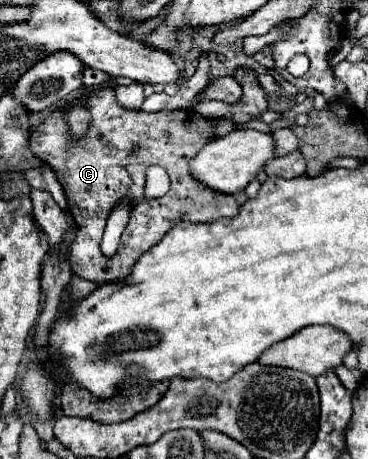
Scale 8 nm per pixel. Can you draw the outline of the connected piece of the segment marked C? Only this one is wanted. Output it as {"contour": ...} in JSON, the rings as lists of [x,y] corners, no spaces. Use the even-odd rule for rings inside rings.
{"contour":[[[81,88],[75,98],[67,104],[65,110],[53,110],[51,116],[39,124],[33,134],[31,134],[31,152],[45,162],[57,176],[59,184],[65,190],[67,202],[69,202],[69,212],[73,220],[77,218],[77,238],[69,248],[69,262],[73,268],[75,276],[81,276],[85,280],[91,280],[95,284],[105,284],[113,282],[117,278],[125,278],[137,258],[147,252],[151,246],[155,246],[177,222],[215,222],[219,218],[233,218],[235,212],[239,212],[239,204],[233,200],[233,196],[227,194],[215,194],[213,190],[207,190],[207,186],[195,186],[189,176],[189,160],[207,144],[215,138],[213,122],[195,114],[193,110],[163,110],[163,112],[143,112],[143,110],[129,110],[123,108],[117,98],[113,88]],[[71,106],[83,106],[89,112],[89,130],[83,136],[73,136],[71,128],[67,124],[67,110]],[[149,166],[161,166],[167,170],[171,178],[171,190],[161,196],[161,198],[147,198],[143,194],[145,188],[145,172]],[[121,198],[129,198],[135,204],[135,210],[129,218],[129,224],[121,236],[121,246],[113,256],[105,256],[101,252],[101,238],[105,230],[105,222],[109,216],[109,210],[113,204]]]}

